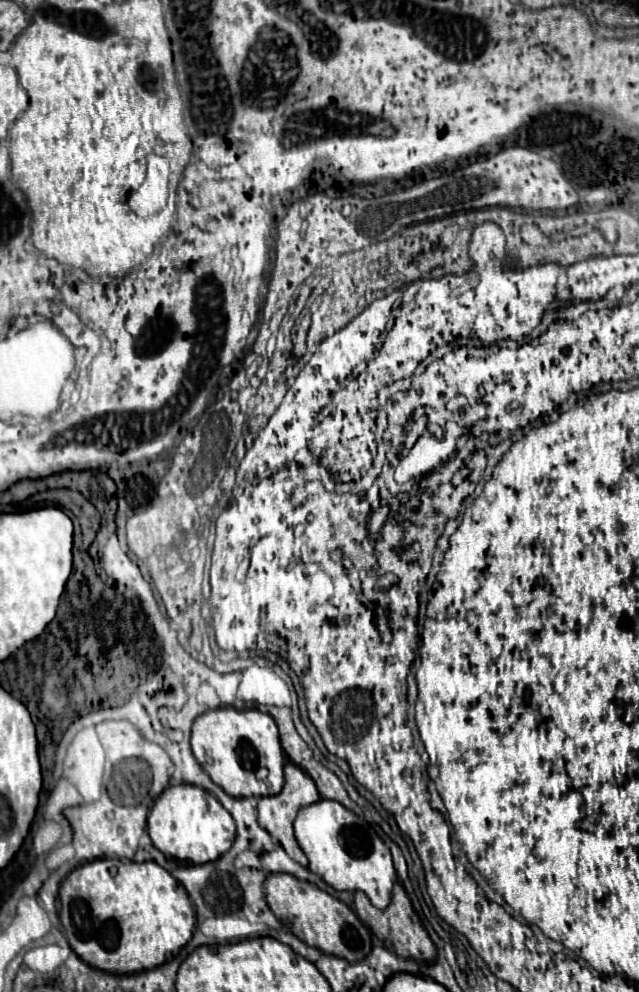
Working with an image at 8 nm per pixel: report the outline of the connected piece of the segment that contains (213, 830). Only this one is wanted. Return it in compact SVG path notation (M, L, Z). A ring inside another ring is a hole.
M178 785L168 787L156 801L148 815L148 835L156 849L168 859L190 861L194 865L220 859L234 843L236 825L232 815L218 803L218 799L202 787Z

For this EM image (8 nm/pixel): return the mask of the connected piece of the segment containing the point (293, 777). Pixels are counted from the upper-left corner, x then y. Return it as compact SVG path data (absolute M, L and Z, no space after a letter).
M288 763L284 767L284 775L286 775L286 783L284 783L284 789L282 793L274 795L274 797L262 797L258 801L258 823L284 847L284 851L296 861L300 863L302 867L308 867L308 859L306 855L302 853L302 849L298 847L296 843L296 837L294 837L294 819L298 815L298 811L306 805L312 805L312 803L318 803L320 801L320 795L318 795L318 789L314 785L314 781L302 771L298 769L296 765Z

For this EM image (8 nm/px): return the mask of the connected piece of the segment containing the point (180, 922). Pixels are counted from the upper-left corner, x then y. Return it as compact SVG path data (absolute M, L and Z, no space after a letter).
M96 859L74 869L60 887L60 921L74 953L90 967L128 975L154 969L170 961L190 941L196 927L196 911L186 889L154 861L120 863L118 859Z

